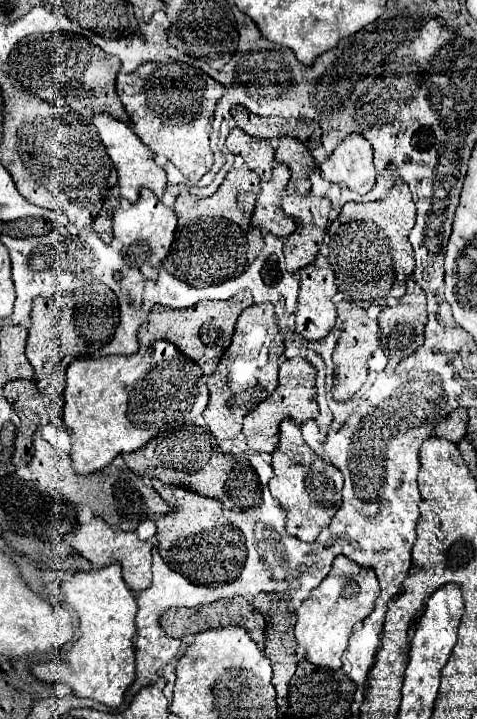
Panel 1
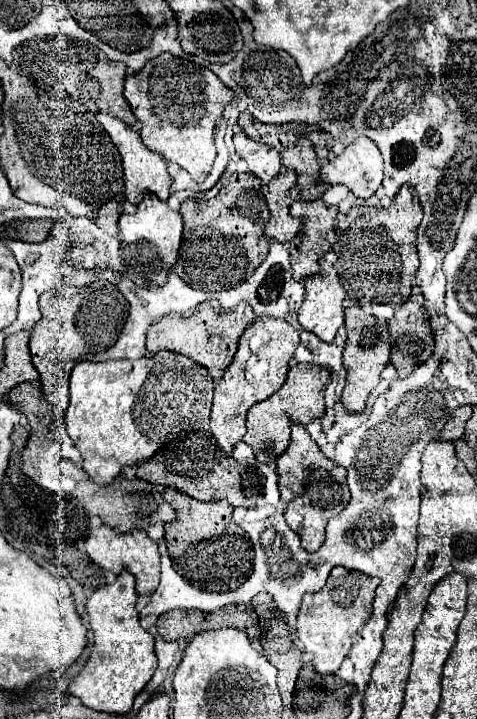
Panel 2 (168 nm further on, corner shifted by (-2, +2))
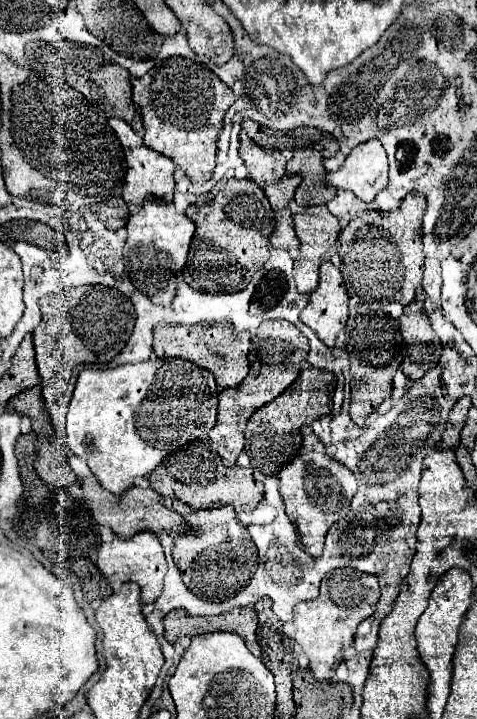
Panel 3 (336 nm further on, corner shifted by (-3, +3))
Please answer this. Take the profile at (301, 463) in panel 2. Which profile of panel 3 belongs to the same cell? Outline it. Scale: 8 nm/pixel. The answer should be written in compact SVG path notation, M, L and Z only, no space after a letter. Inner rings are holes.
M302 426L300 432L302 446L298 454L292 458L290 464L278 470L279 491L286 504L286 514L300 534L304 550L310 556L318 558L322 554L324 536L328 528L350 512L350 500L356 494L356 478L346 466L342 466L326 454L322 442L316 438L310 426Z

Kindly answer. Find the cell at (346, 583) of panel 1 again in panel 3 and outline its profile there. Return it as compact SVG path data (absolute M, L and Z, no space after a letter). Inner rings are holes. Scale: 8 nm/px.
M344 567L328 572L322 580L320 596L316 600L298 602L294 606L295 641L306 652L309 668L318 680L324 681L336 672L338 664L344 660L344 650L352 646L356 626L362 620L370 618L376 610L380 596L378 578L372 576L372 580L360 580L365 572L356 570L358 576L354 576L354 570L356 569Z

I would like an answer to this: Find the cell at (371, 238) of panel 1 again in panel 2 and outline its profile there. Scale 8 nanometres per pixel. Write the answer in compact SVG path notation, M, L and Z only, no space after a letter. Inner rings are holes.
M400 173L400 184L382 184L379 189L367 197L359 199L349 187L345 185L331 185L323 194L322 200L330 205L338 207L340 213L346 214L353 206L376 206L376 207L355 207L353 213L347 215L345 223L345 233L341 233L341 243L333 243L329 253L321 259L337 267L341 273L341 285L345 287L345 309L361 309L361 313L373 313L377 321L385 321L385 327L391 329L395 323L397 327L405 327L405 333L425 333L429 329L429 315L427 309L423 307L421 299L417 295L411 295L413 291L413 279L419 269L419 257L415 249L415 237L417 237L417 227L421 223L421 217L425 211L421 211L421 199L419 193L411 187L411 173Z

